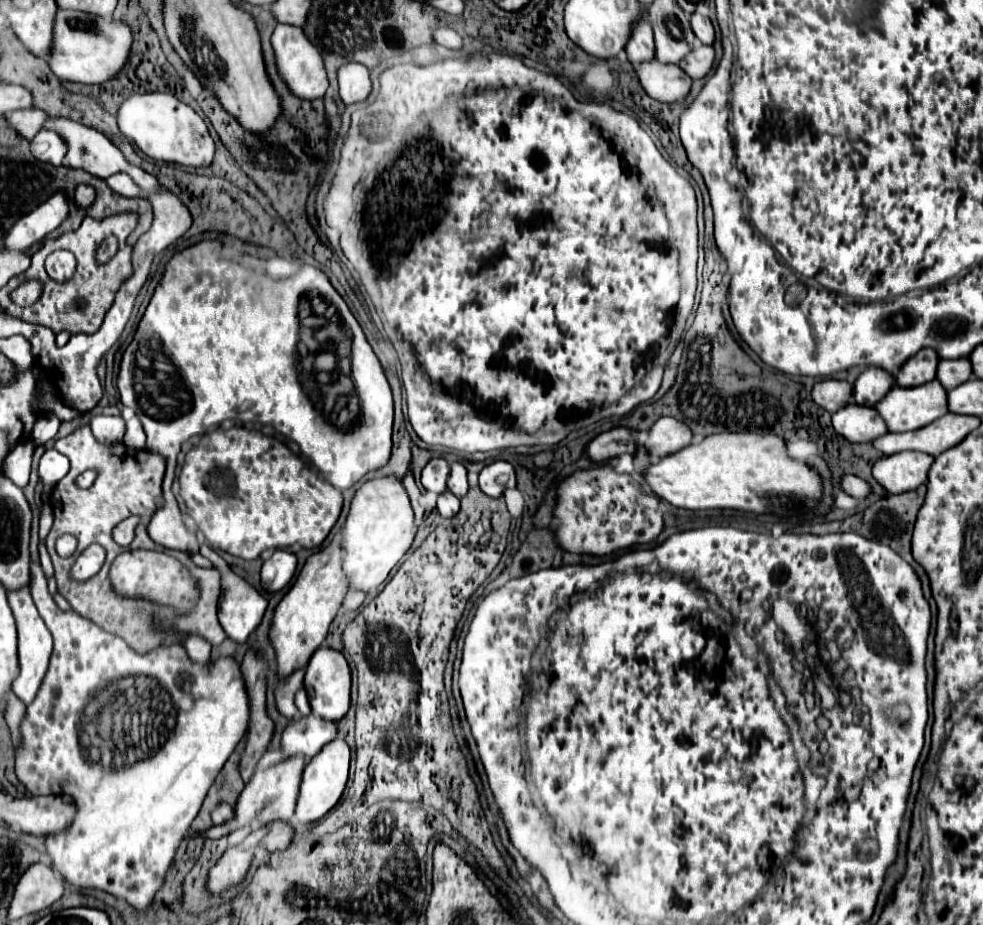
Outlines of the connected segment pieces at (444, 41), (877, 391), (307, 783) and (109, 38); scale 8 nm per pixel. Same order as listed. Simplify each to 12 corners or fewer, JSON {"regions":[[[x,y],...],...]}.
{"regions":[[[438,29],[434,39],[448,49],[462,49],[454,29]],[[868,367],[854,383],[854,401],[874,407],[892,387],[892,375]],[[330,741],[304,769],[296,819],[314,823],[338,803],[350,747]],[[60,9],[50,69],[104,83],[130,59],[126,21]]]}

